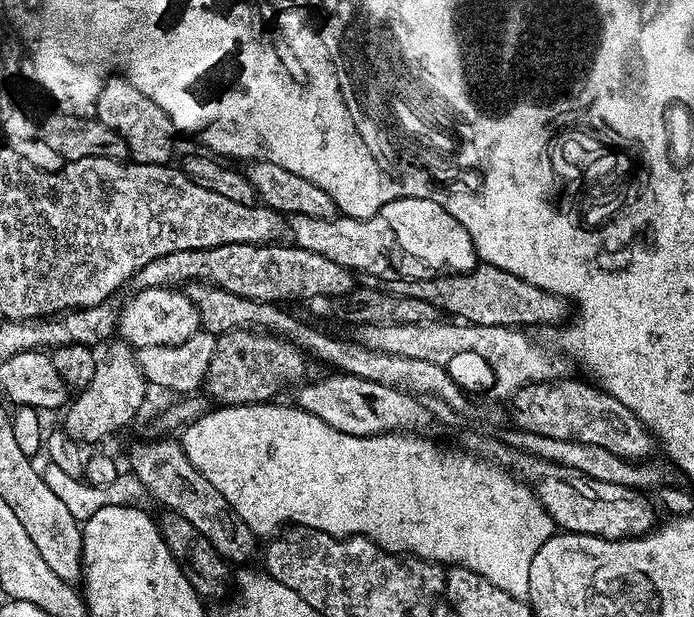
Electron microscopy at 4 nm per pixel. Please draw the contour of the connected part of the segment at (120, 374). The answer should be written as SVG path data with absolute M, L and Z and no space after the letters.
M112 342L97 359L94 378L87 388L79 393L80 396L67 405L63 413L62 430L81 446L96 444L115 432L120 432L140 412L144 404L144 395L150 392L144 374L140 370L137 353L133 347L123 342Z

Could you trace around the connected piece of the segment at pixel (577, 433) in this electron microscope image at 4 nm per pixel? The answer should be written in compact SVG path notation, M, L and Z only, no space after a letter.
M561 378L546 384L527 384L510 397L510 420L522 432L546 434L546 438L573 440L590 446L602 446L623 460L643 461L652 452L654 437L635 414L626 410L618 398L595 383L582 384L573 378Z

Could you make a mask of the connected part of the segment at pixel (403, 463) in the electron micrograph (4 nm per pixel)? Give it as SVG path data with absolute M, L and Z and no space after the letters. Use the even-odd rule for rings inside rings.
M261 402L220 406L215 410L205 412L187 425L181 431L180 443L187 460L226 498L238 518L257 537L271 537L275 528L288 523L331 536L364 536L388 552L465 568L514 598L528 599L530 562L534 562L534 554L542 550L557 527L535 492L499 464L467 450L440 452L438 445L420 437L423 435L403 432L343 437L344 449L336 460L340 432L298 407L279 408L276 402ZM336 462L348 467L348 480L331 480Z

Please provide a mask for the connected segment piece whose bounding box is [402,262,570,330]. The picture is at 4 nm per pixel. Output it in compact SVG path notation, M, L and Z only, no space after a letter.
M480 262L475 268L468 272L459 274L445 274L436 276L432 280L410 280L403 285L403 295L422 298L430 302L430 306L448 312L449 317L459 318L461 321L470 324L481 324L482 326L506 326L507 328L519 328L521 330L532 330L535 324L560 324L568 316L569 301L563 296L542 290L498 266Z

